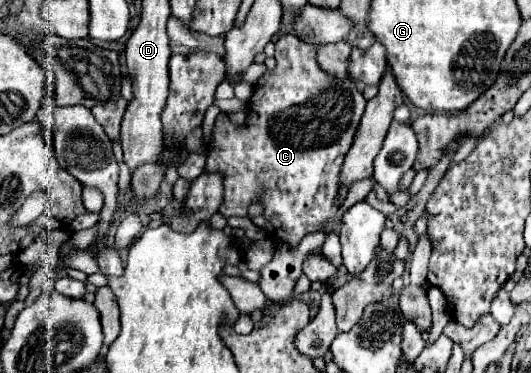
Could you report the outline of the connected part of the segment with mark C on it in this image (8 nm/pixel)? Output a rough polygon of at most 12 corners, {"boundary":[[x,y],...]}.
{"boundary":[[277,38],[245,124],[217,116],[205,172],[225,218],[295,248],[337,212],[367,102]]}

